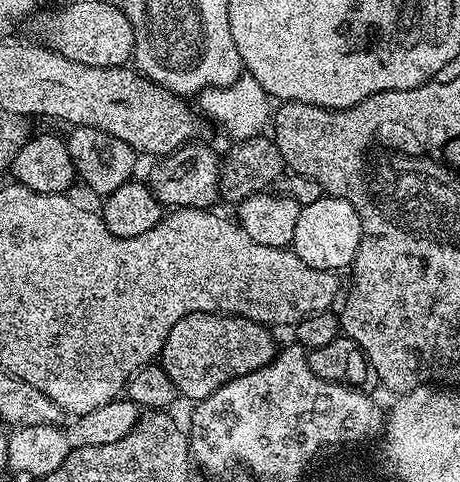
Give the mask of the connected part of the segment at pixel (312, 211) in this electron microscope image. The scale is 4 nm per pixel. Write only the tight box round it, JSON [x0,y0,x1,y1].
[290,194,362,273]

